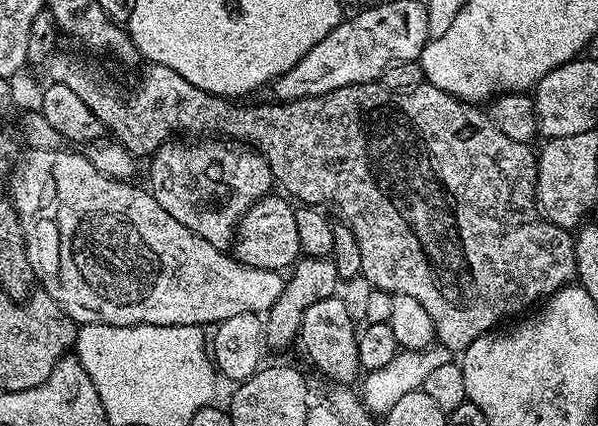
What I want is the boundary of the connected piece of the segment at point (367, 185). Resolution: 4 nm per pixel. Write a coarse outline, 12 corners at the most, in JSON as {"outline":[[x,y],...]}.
{"outline":[[46,59],[131,155],[215,134],[328,198],[467,349],[575,277],[537,154],[424,80],[234,106]]}

